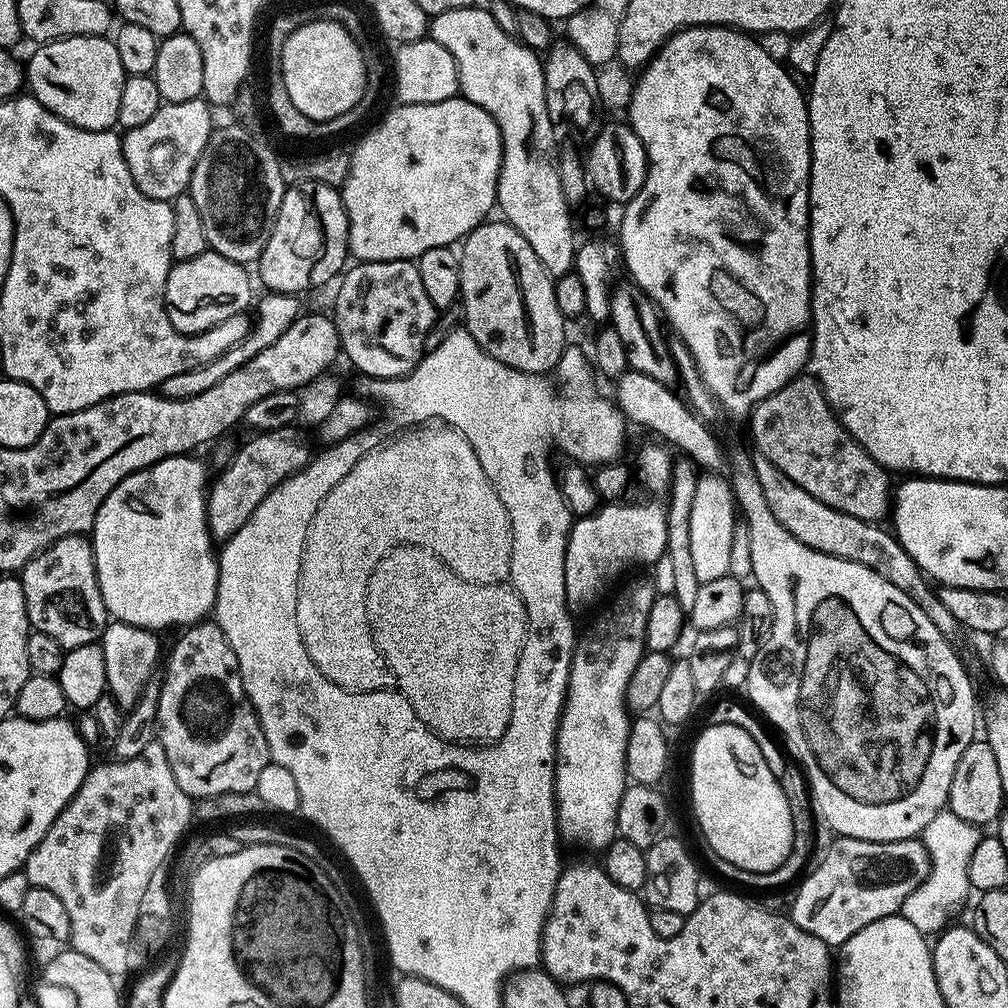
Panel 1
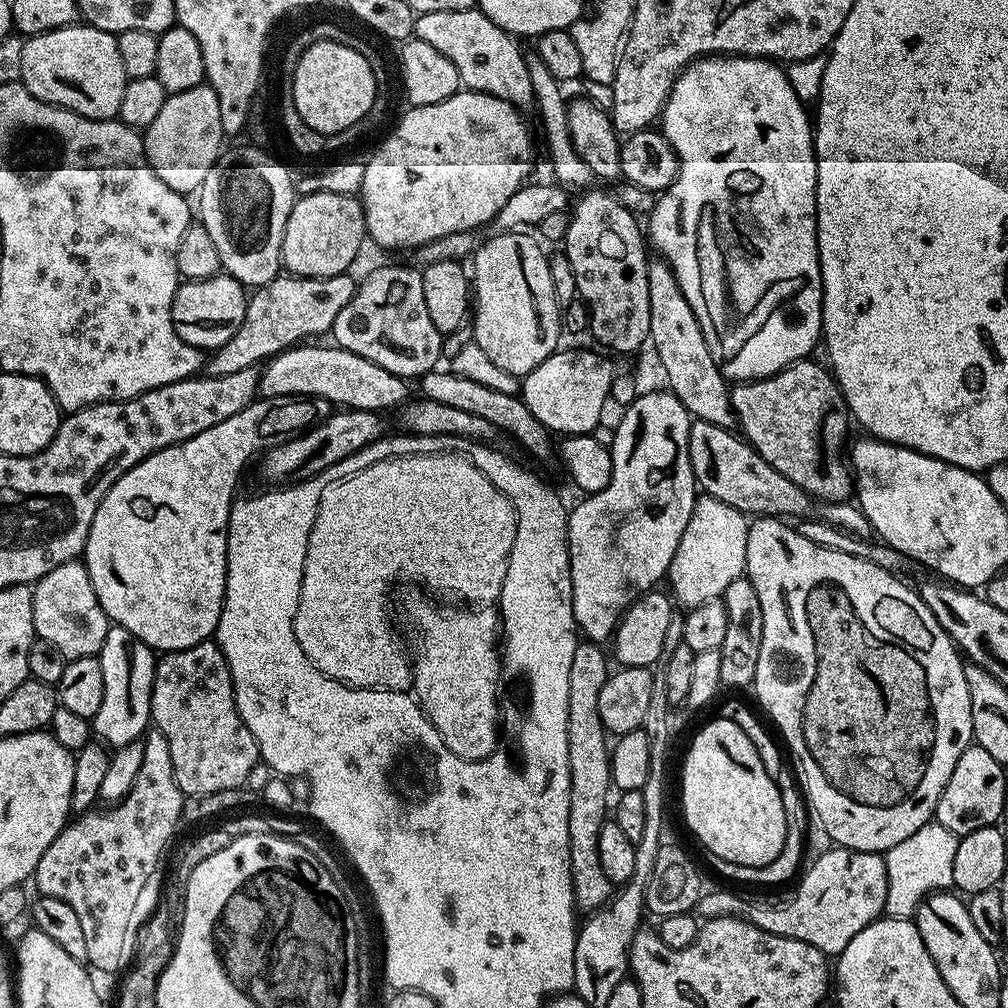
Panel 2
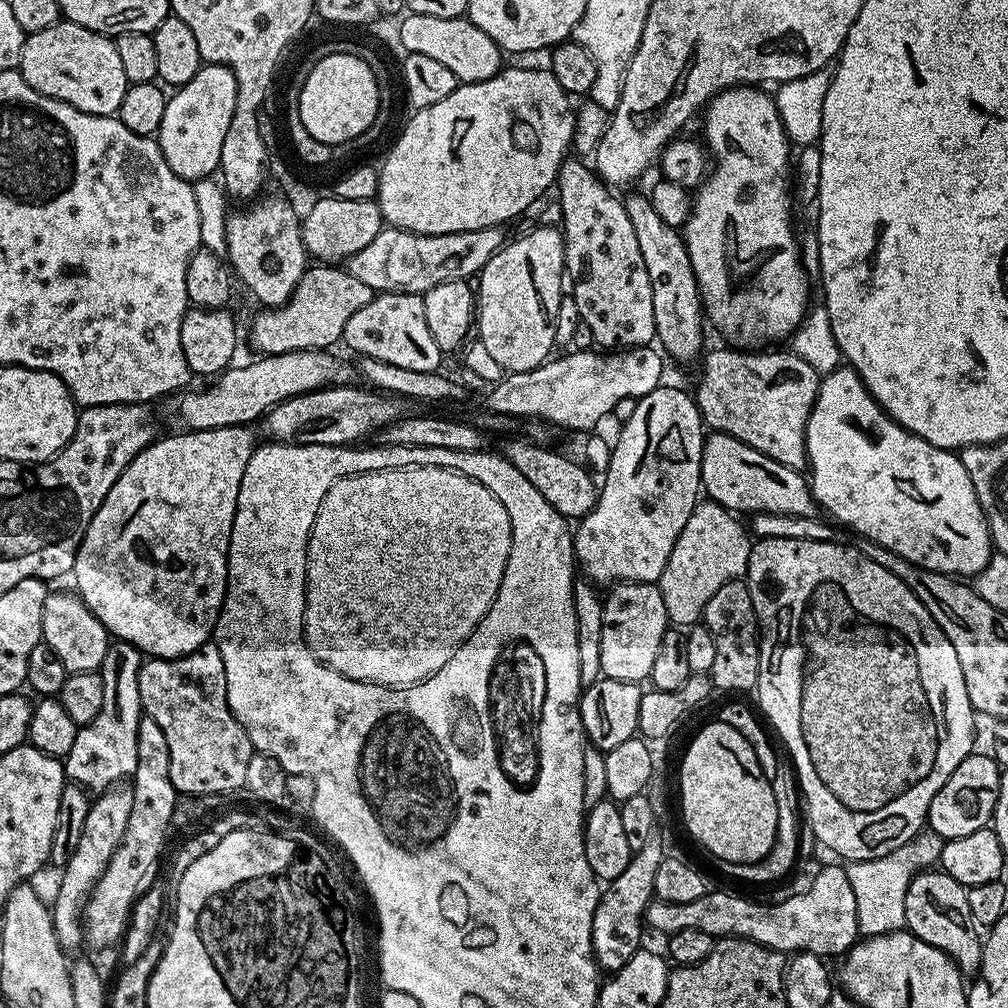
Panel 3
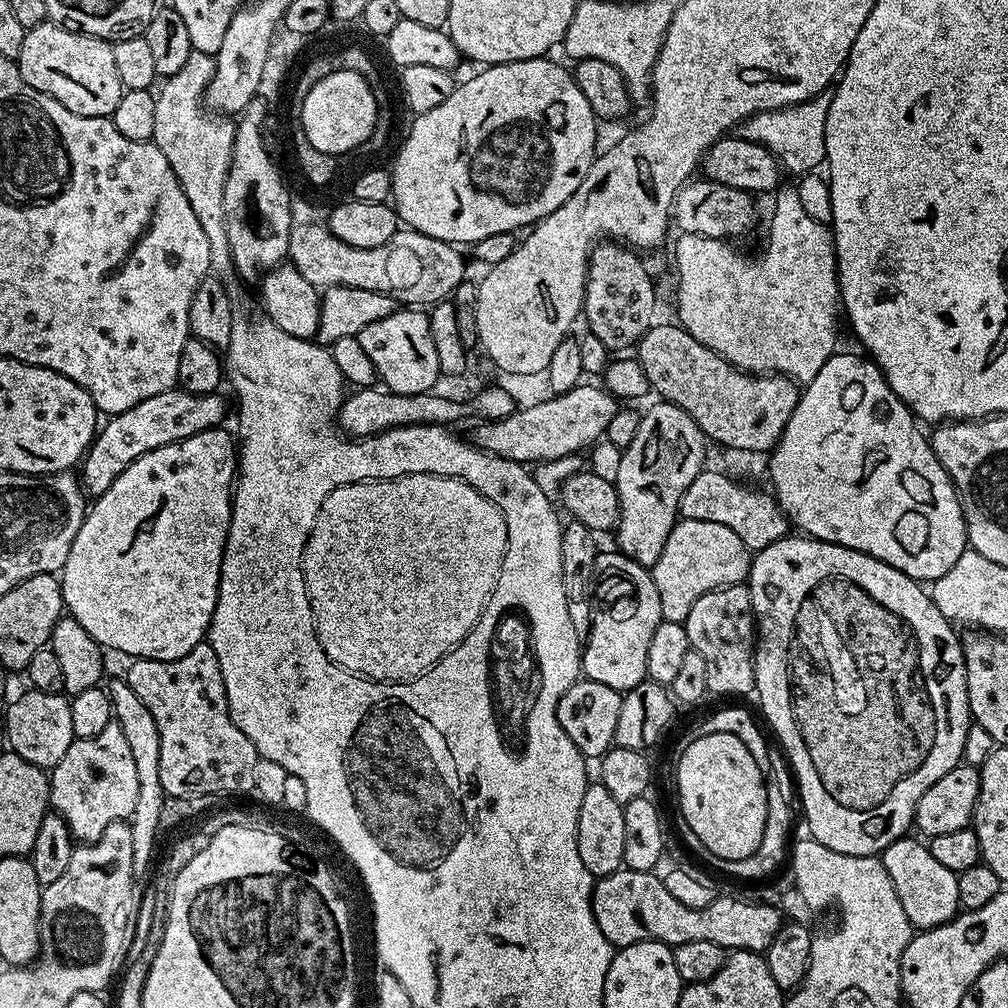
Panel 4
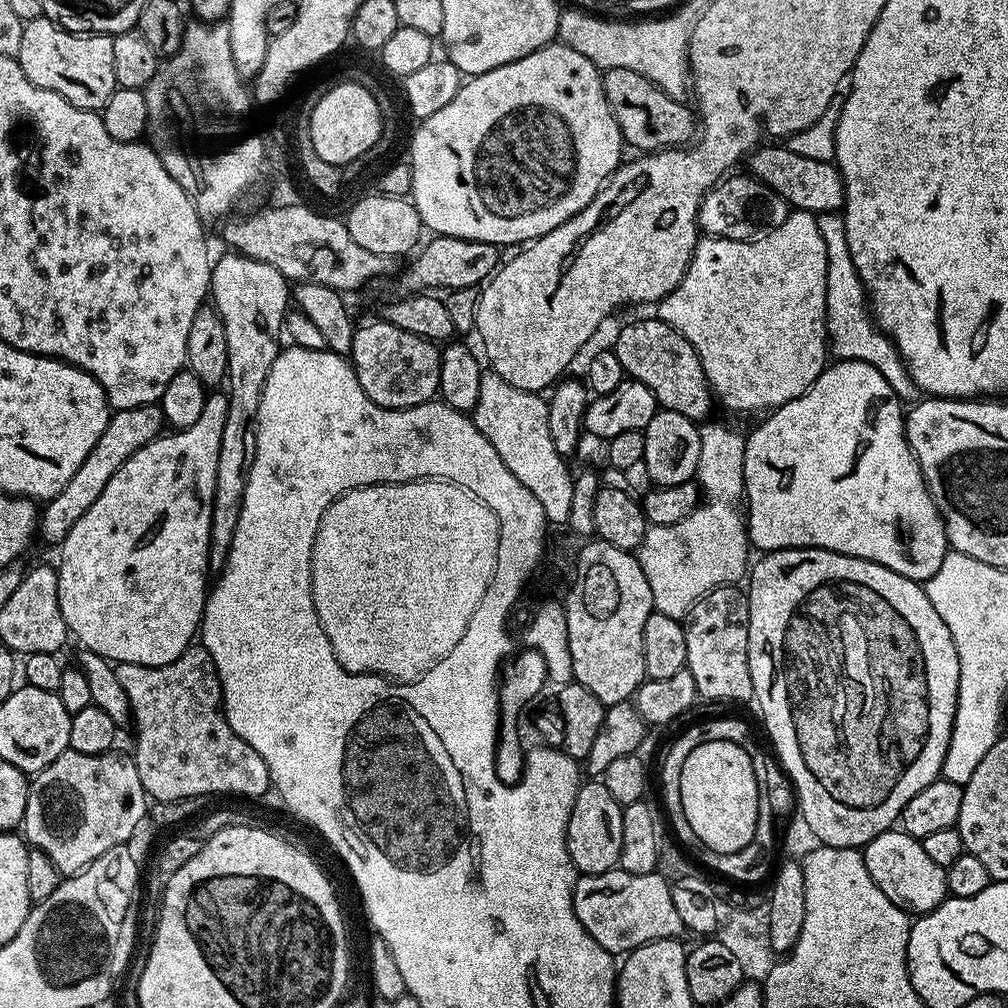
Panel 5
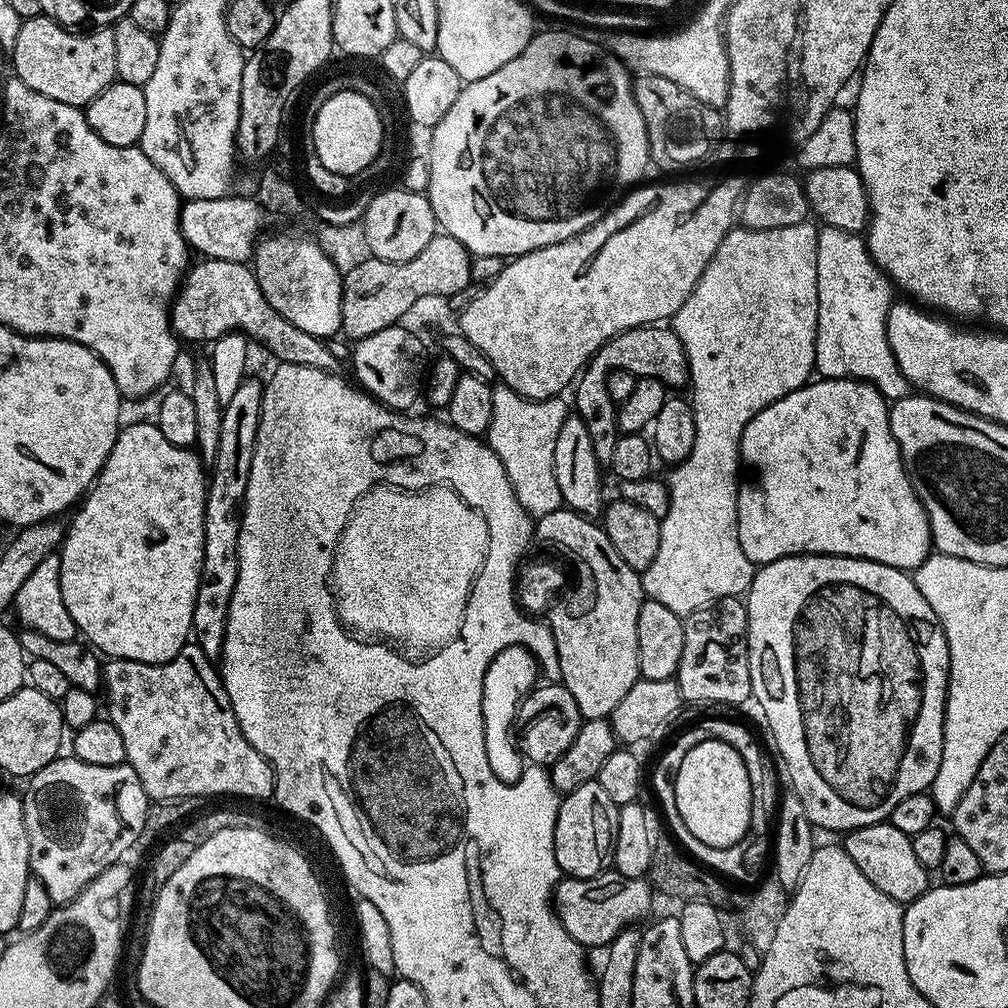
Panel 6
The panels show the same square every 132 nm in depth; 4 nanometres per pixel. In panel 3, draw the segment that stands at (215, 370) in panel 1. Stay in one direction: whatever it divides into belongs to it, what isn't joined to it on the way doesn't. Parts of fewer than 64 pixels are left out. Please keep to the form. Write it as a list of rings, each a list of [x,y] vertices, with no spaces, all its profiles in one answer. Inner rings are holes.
[[[324,262],[320,268],[309,267],[298,282],[287,302],[279,306],[268,306],[252,320],[252,344],[257,353],[277,356],[302,350],[328,350],[331,344],[340,344],[346,322],[358,314],[362,306],[369,304],[373,290],[366,282],[354,278],[345,267]]]

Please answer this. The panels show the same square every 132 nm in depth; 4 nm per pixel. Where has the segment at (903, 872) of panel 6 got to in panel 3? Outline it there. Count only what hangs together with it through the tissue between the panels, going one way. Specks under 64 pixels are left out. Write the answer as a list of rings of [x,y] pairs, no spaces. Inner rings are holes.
[[[925,870],[912,877],[906,890],[904,923],[907,931],[922,938],[922,942],[942,949],[960,967],[961,973],[979,972],[982,936],[970,914],[968,889],[950,878],[943,870]]]

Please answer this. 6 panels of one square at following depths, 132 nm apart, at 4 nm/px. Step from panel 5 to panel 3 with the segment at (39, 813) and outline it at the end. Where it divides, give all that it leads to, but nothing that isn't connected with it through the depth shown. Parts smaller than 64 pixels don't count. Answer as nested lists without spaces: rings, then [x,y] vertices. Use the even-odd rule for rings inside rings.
[[[109,643],[99,670],[106,690],[102,710],[94,722],[77,727],[74,746],[70,746],[62,760],[65,777],[89,793],[99,794],[113,784],[127,781],[138,766],[138,726],[142,715],[138,674],[141,663],[142,654],[133,644]]]

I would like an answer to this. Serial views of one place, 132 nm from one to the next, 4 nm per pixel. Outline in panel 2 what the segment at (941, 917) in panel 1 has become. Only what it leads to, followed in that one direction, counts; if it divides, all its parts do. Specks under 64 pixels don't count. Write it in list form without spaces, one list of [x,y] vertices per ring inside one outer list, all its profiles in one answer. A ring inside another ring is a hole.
[[[929,822],[914,830],[910,838],[889,848],[884,856],[888,875],[888,889],[884,898],[884,912],[892,918],[908,918],[915,913],[917,906],[932,893],[953,887],[954,850],[958,850],[960,837],[946,826]]]

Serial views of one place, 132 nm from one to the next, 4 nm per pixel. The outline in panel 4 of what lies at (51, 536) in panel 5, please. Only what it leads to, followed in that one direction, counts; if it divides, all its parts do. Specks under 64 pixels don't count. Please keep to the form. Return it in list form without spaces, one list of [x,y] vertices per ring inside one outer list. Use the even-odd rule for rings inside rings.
[[[175,387],[162,394],[153,394],[151,398],[138,402],[138,406],[130,406],[130,410],[122,410],[122,414],[107,417],[103,421],[82,457],[78,479],[89,497],[106,494],[106,490],[114,486],[114,478],[118,478],[118,474],[122,474],[130,462],[142,458],[142,454],[150,454],[150,450],[158,450],[158,446],[185,440],[199,432],[223,425],[223,420],[224,400],[216,392],[199,396]]]

